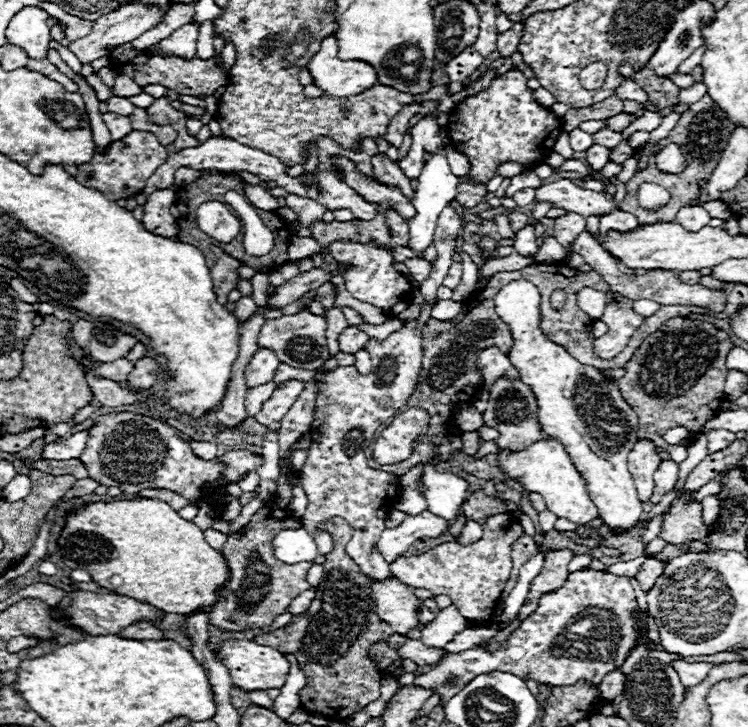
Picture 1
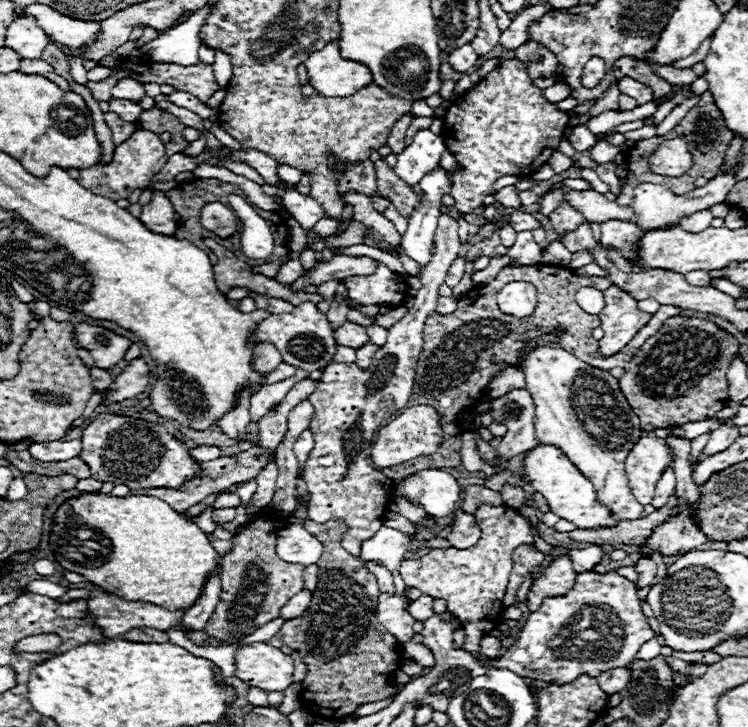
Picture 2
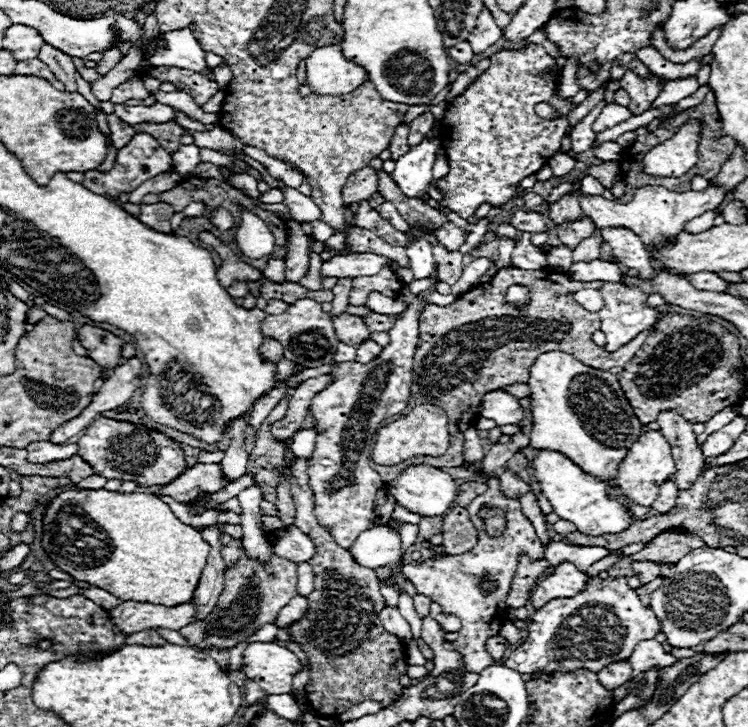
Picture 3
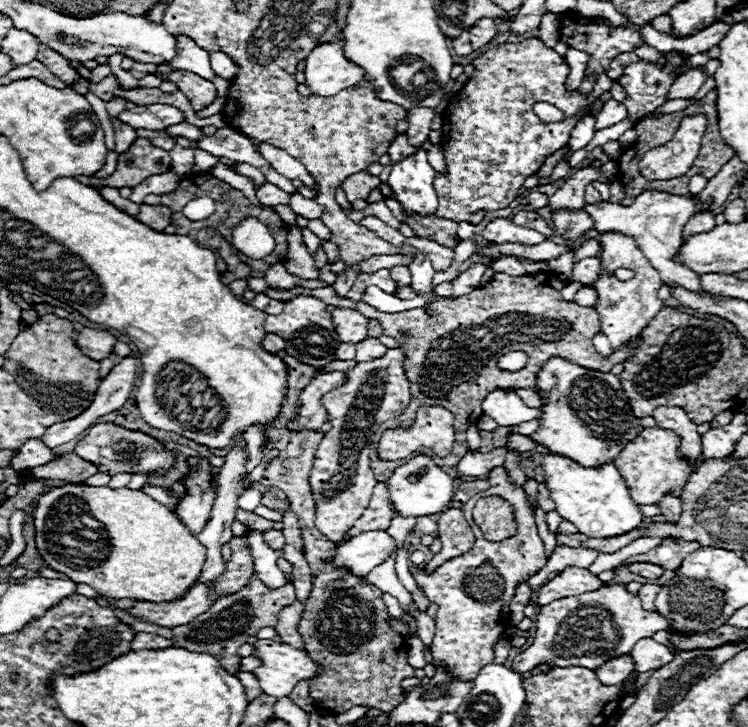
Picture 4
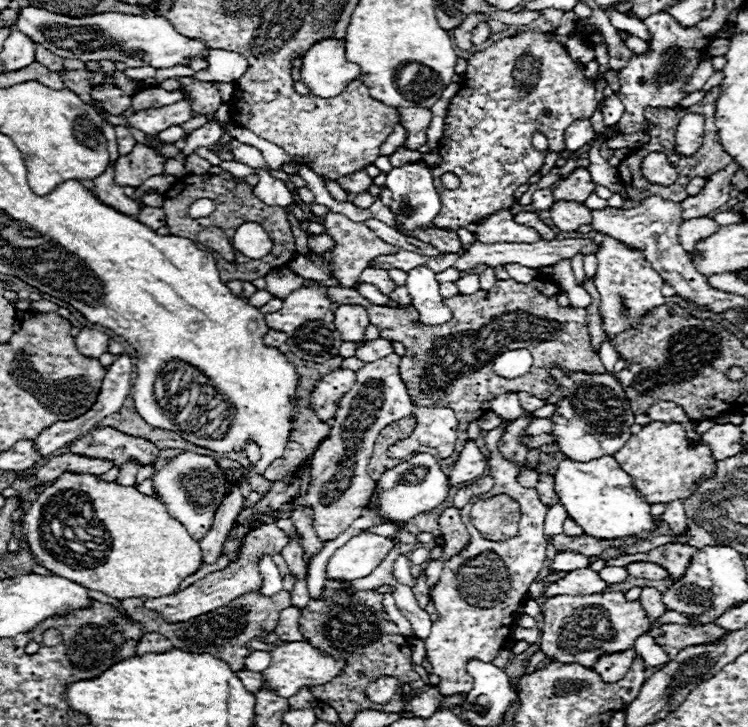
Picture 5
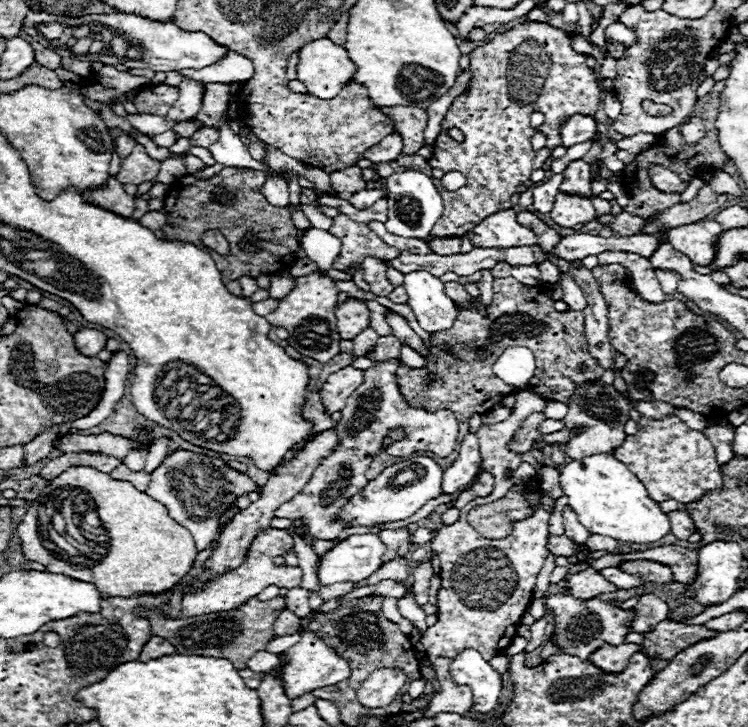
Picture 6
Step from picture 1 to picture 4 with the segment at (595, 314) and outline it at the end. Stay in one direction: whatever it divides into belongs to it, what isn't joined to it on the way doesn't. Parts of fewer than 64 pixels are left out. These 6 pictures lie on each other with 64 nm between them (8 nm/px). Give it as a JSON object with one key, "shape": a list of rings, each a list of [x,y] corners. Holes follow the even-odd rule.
{"shape":[[[593,287],[582,288],[574,296],[574,302],[580,306],[588,306],[594,308],[594,304],[598,303],[598,294]]]}

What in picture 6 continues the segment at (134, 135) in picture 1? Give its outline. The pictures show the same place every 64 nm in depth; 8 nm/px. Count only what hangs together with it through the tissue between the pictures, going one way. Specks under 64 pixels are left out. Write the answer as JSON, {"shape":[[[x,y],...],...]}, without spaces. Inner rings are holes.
{"shape":[[[136,144],[132,156],[124,158],[120,164],[120,172],[116,174],[116,180],[120,184],[142,184],[148,182],[152,178],[156,178],[156,174],[160,172],[160,162],[150,158],[144,150],[144,146]]]}

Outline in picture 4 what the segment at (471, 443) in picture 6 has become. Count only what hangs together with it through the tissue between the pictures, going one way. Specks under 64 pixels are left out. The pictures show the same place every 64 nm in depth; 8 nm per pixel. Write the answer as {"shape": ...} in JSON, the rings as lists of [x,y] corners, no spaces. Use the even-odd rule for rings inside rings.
{"shape":[[[494,448],[492,452],[486,452],[486,454],[482,454],[482,452],[476,452],[476,454],[468,452],[460,460],[458,472],[464,474],[464,476],[478,476],[480,478],[480,476],[488,474],[490,470],[504,466],[506,454],[508,454],[506,448]]]}

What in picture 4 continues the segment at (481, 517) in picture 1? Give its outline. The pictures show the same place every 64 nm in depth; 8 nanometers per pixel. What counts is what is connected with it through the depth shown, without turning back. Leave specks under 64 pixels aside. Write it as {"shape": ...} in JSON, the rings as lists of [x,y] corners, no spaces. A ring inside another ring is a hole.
{"shape":[[[474,480],[474,482],[462,482],[452,498],[452,506],[454,508],[462,508],[474,494],[482,492],[482,490],[488,490],[488,480]]]}

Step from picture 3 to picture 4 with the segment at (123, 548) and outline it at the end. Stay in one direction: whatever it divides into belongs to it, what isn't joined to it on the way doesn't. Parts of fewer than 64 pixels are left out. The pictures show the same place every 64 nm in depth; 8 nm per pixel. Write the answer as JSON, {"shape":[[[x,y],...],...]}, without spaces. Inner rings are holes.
{"shape":[[[84,484],[56,486],[40,496],[34,510],[34,526],[36,546],[50,568],[66,574],[72,582],[88,584],[110,598],[172,602],[196,584],[206,560],[206,548],[198,538],[172,510],[146,496],[142,490],[112,490],[108,486],[94,488]],[[62,510],[76,516],[76,522],[68,532],[76,540],[76,564],[66,558],[56,560],[46,552],[46,546],[40,546],[38,542],[38,530],[50,530],[50,522],[54,524],[54,516],[62,516]]]}

